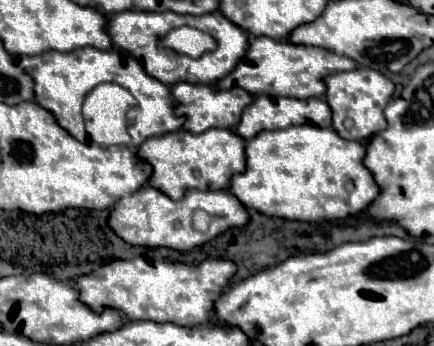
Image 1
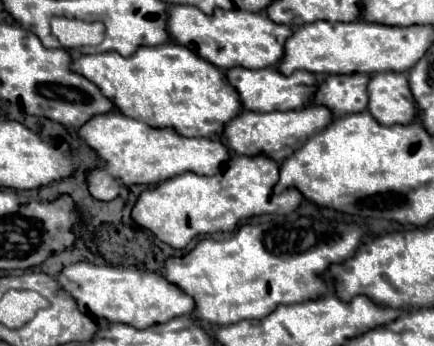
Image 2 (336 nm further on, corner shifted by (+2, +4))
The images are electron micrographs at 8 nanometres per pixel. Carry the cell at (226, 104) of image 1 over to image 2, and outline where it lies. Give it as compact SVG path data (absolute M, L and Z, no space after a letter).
M232 67L224 71L228 85L232 85L238 91L242 109L256 111L256 113L268 113L268 111L290 111L308 105L314 89L316 89L316 75L308 71L294 71L290 77L278 73L274 67L266 69L244 69L244 67Z

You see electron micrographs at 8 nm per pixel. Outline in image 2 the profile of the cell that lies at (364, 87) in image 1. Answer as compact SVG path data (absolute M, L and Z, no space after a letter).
M372 73L368 81L368 111L380 125L408 125L416 119L416 107L404 73Z

